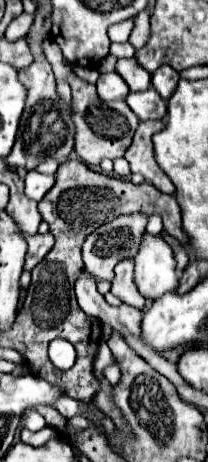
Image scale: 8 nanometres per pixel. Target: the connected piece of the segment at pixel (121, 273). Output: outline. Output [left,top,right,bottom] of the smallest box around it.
[112,260,146,310]

